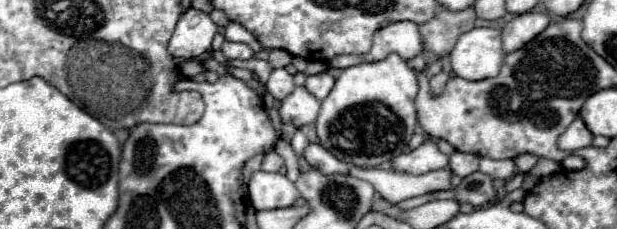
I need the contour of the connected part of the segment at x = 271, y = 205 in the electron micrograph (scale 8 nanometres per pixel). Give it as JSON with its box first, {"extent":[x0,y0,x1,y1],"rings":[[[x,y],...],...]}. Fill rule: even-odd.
{"extent":[248,171,300,211],"rings":[[[256,171],[248,185],[248,197],[252,207],[256,211],[262,211],[292,207],[298,201],[300,193],[296,191],[296,185],[286,179],[286,175]]]}

